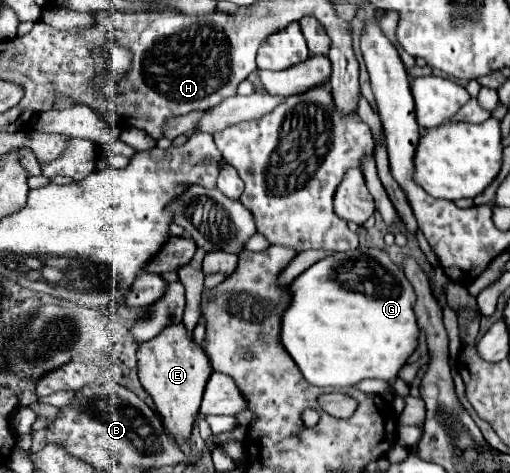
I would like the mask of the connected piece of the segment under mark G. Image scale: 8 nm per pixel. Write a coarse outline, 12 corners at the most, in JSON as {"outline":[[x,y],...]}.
{"outline":[[379,249],[289,285],[281,341],[317,387],[397,379],[415,291]]}

